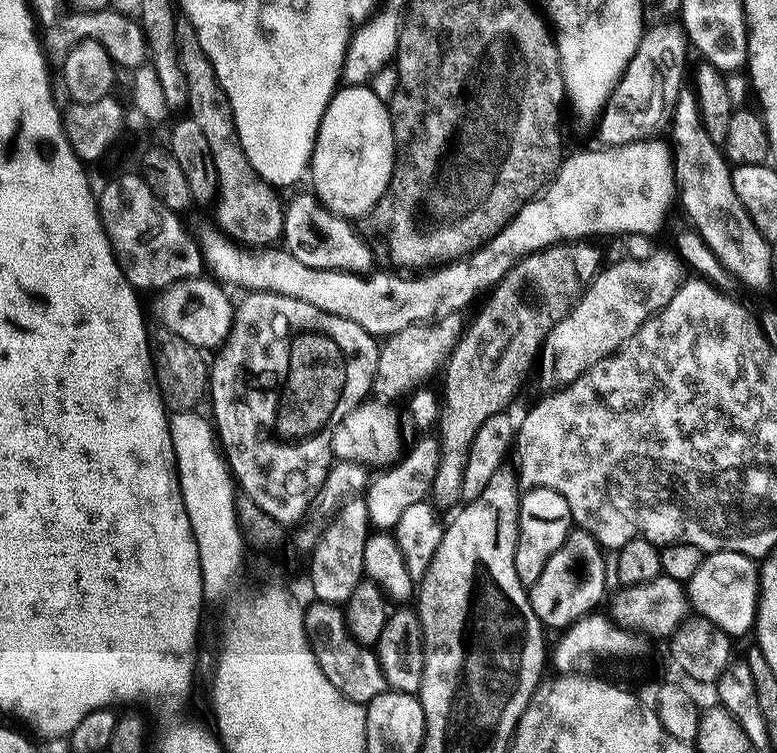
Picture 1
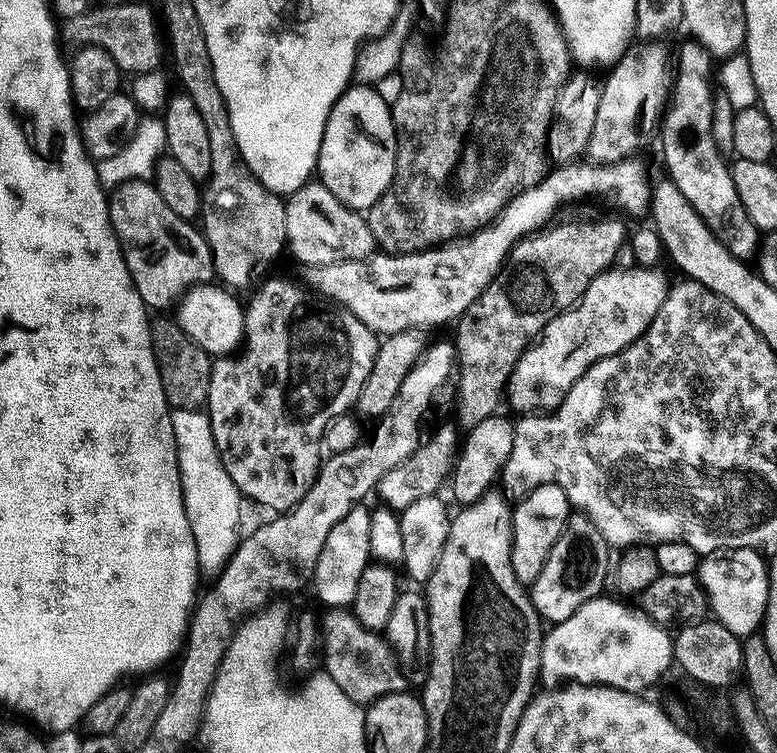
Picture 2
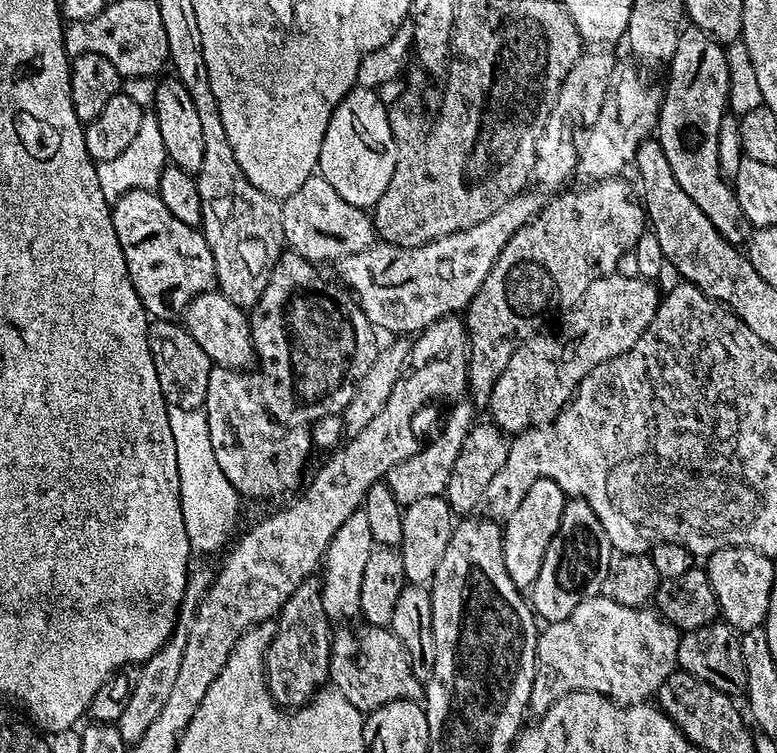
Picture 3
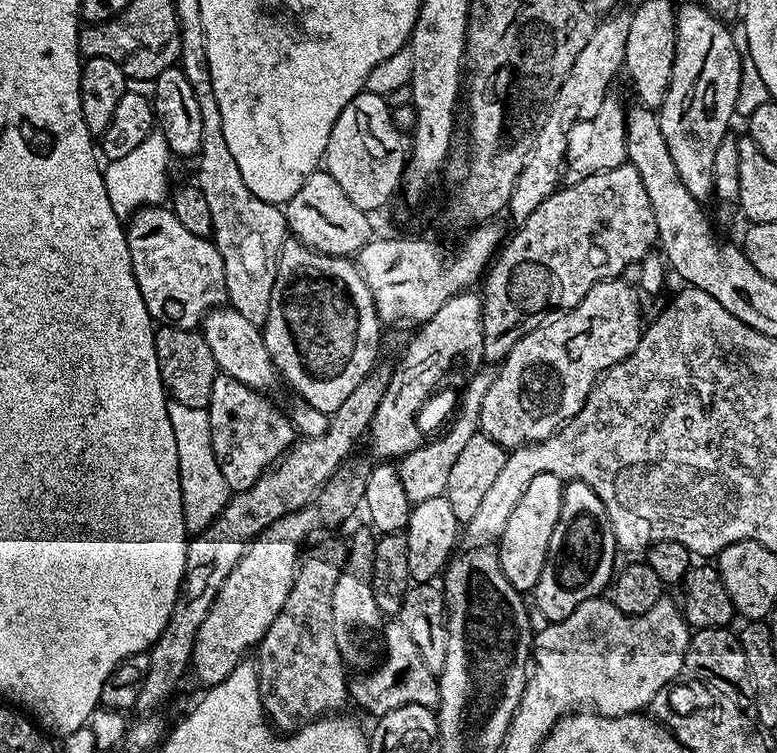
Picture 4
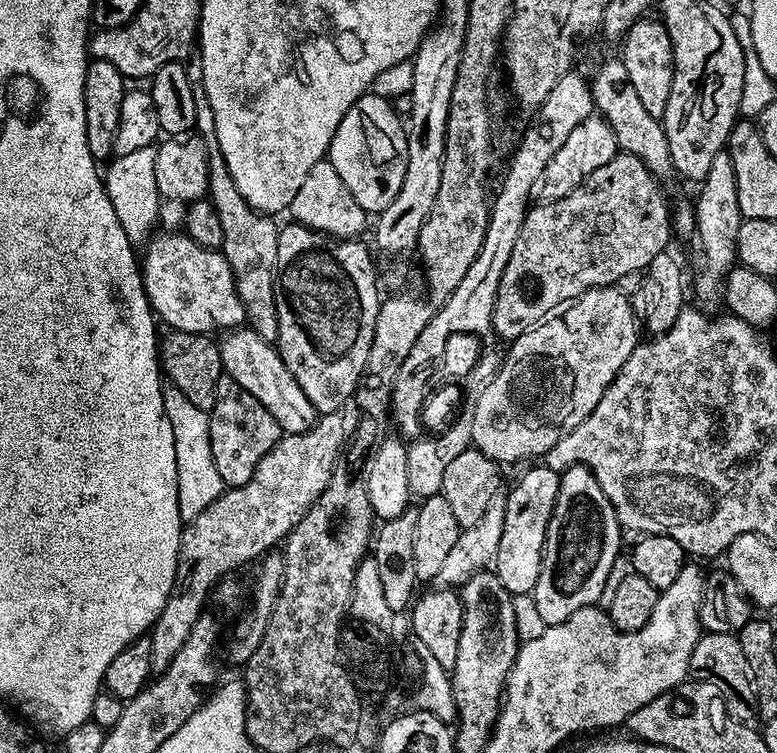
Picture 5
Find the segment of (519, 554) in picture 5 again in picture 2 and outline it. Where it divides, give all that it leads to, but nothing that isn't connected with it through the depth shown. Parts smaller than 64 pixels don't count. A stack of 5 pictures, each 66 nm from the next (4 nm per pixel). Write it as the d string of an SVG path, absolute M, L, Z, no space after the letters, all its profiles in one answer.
M543 484L528 493L512 510L512 565L514 578L525 586L530 586L542 574L550 550L568 527L570 505L566 494L556 484Z

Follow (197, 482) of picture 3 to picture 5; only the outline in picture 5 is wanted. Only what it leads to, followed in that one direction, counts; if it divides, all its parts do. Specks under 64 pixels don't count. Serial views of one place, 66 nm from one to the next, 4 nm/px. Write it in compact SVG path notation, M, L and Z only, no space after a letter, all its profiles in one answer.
M175 390L164 393L164 409L166 418L170 418L170 426L174 430L176 443L176 461L178 462L178 510L181 521L187 522L198 518L202 510L213 504L226 486L218 474L218 466L214 466L214 454L210 450L209 413L198 410L194 402L190 402L183 394Z

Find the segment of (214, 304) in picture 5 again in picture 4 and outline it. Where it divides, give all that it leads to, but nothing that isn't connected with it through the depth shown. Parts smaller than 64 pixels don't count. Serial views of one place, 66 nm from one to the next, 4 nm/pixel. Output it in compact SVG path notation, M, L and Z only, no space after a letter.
M145 206L137 208L131 216L127 217L126 231L132 273L138 282L142 302L146 302L146 310L152 315L153 321L170 328L195 329L209 311L228 304L222 254L218 254L211 239L198 234L190 234L190 230L186 230L186 226L182 226L182 222L178 222L171 207Z

